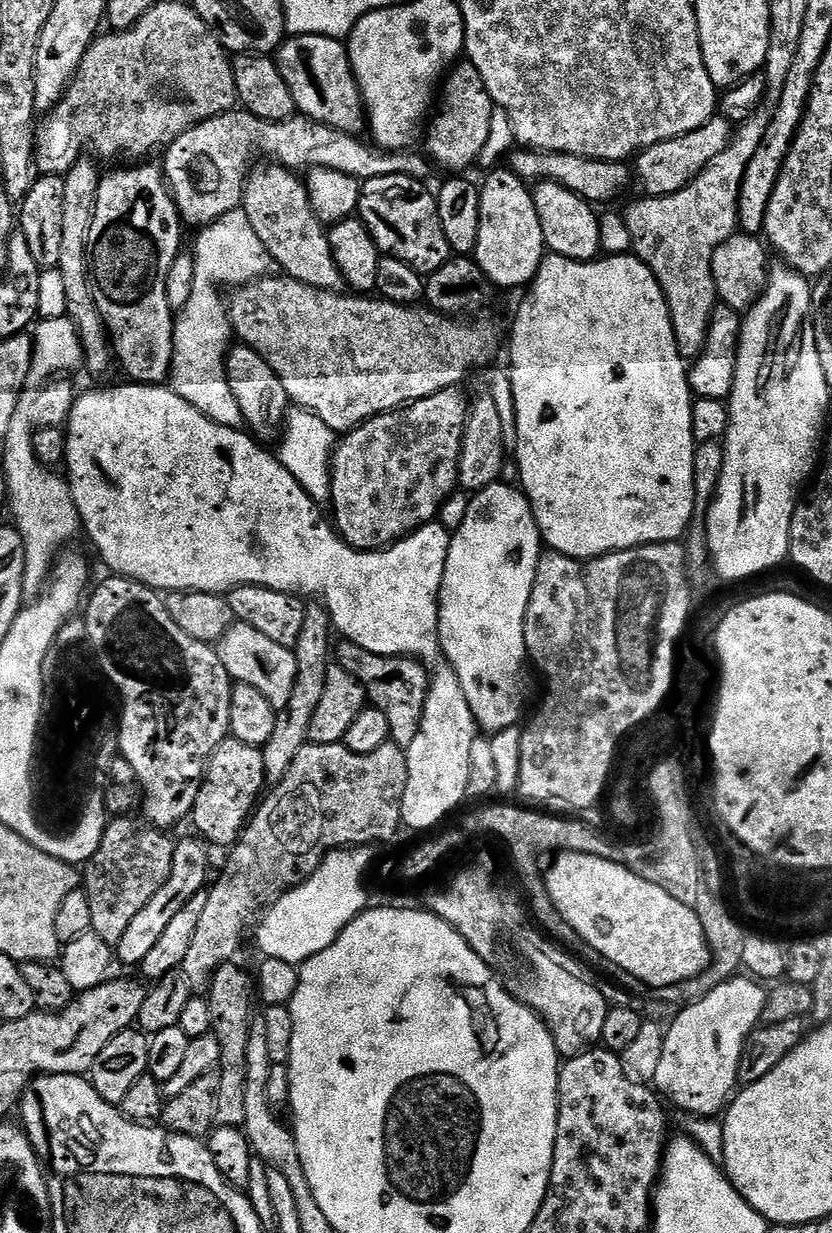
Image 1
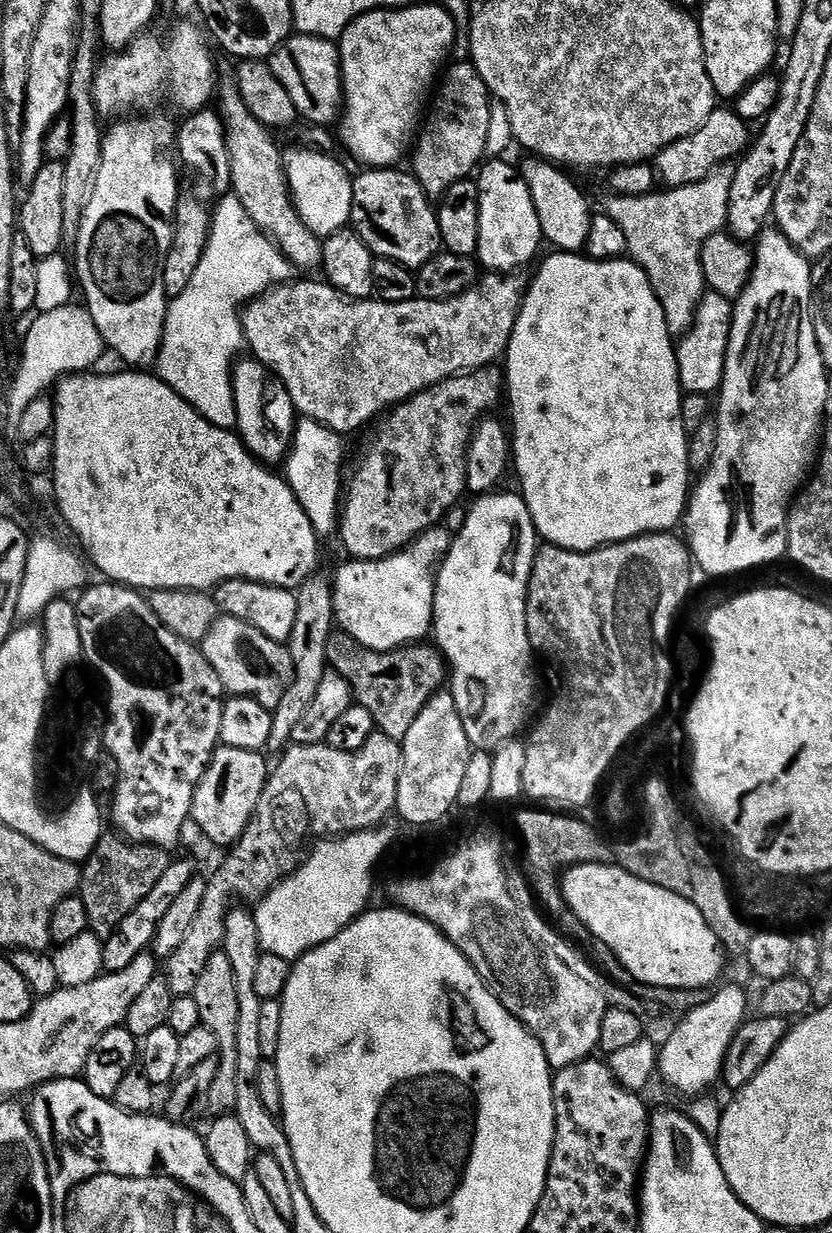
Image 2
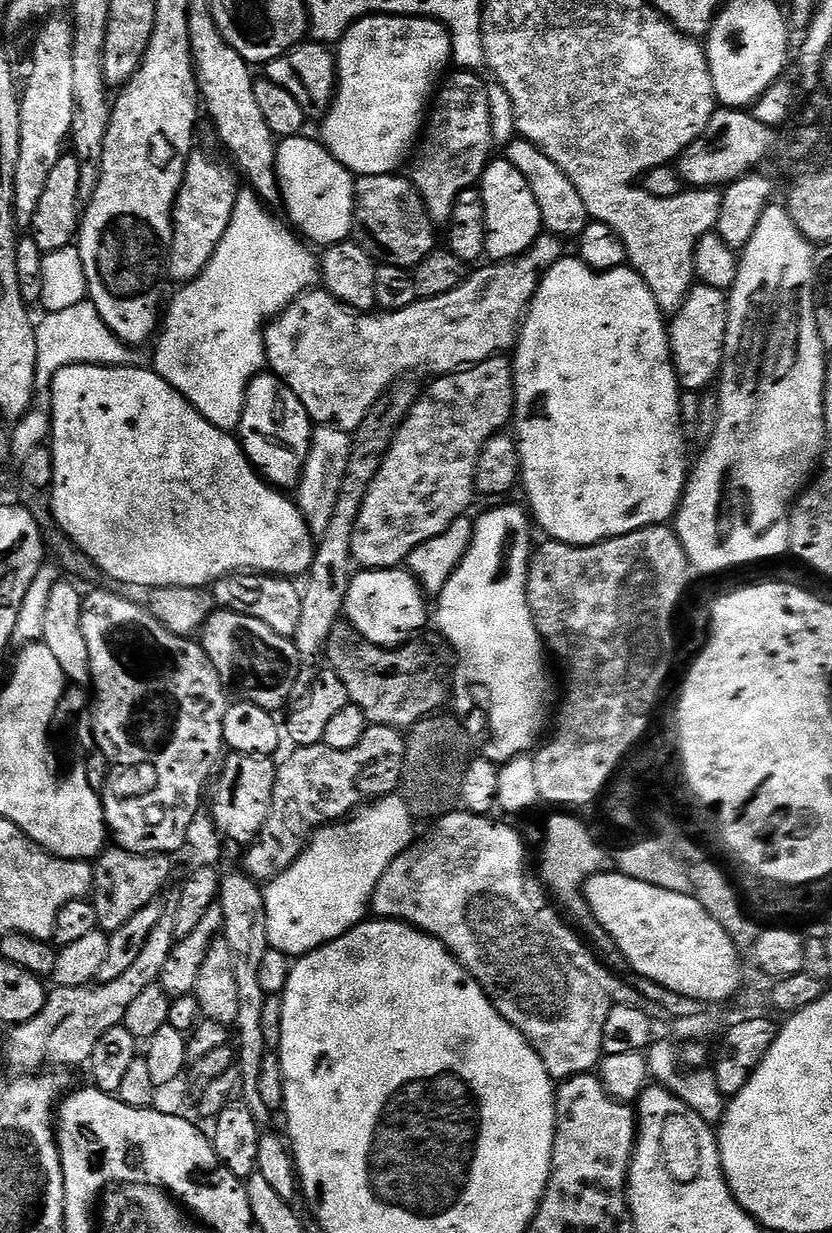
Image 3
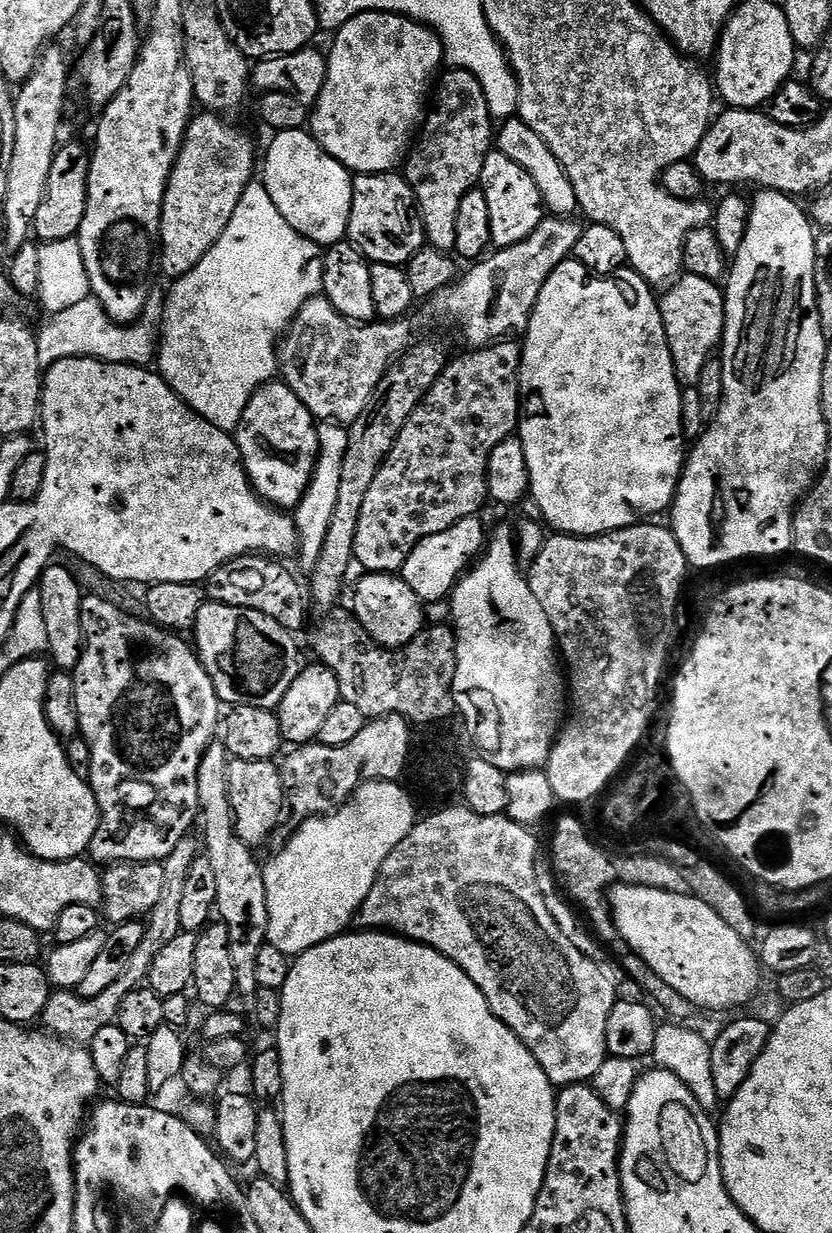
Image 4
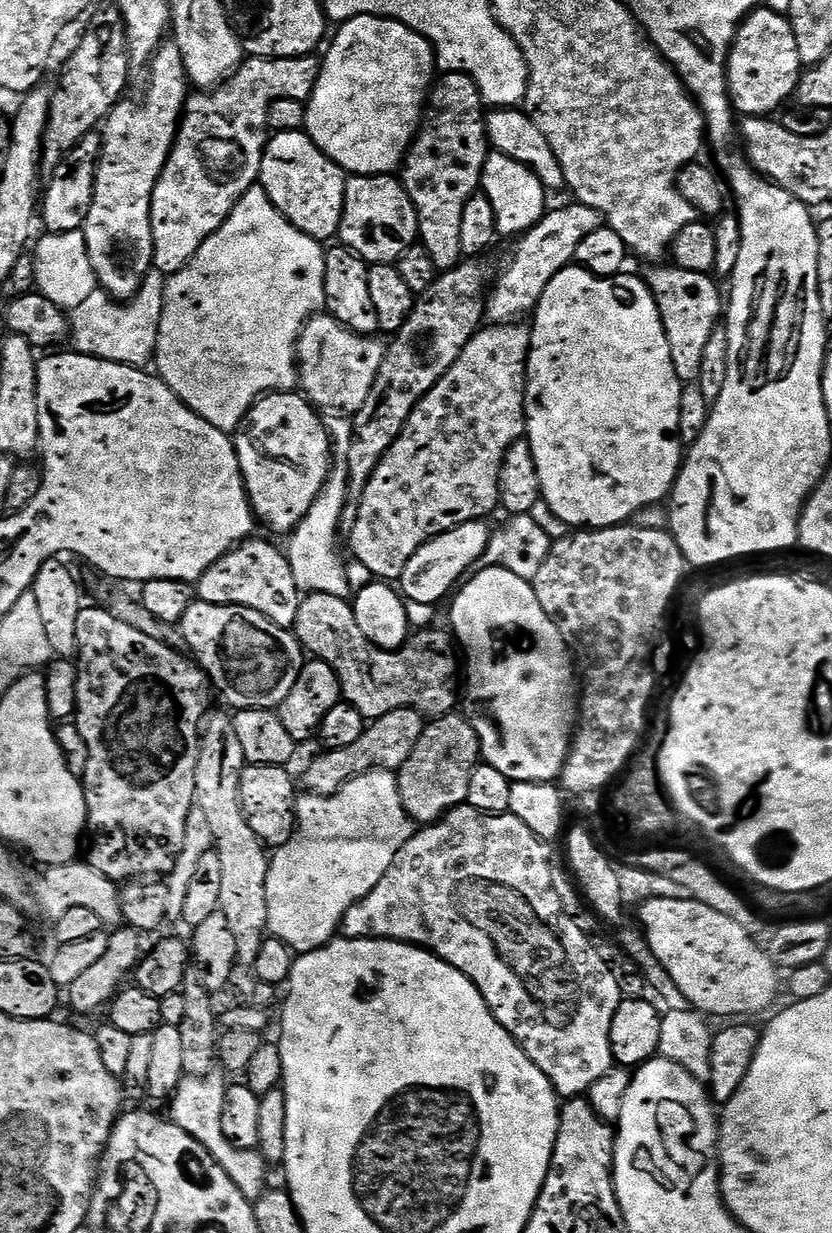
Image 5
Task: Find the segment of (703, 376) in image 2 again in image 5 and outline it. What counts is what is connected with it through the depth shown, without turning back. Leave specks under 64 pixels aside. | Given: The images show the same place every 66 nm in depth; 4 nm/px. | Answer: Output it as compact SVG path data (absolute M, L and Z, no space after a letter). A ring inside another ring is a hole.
M664 266L649 267L652 269L649 270L648 276L646 275L646 283L652 291L652 297L660 311L662 326L666 330L666 338L670 342L670 358L674 362L674 370L681 382L695 382L698 378L698 370L702 366L706 341L710 338L710 334L714 334L714 330L722 320L722 292L720 296L720 288L715 284L717 281L707 272L682 270L675 266L660 267Z

